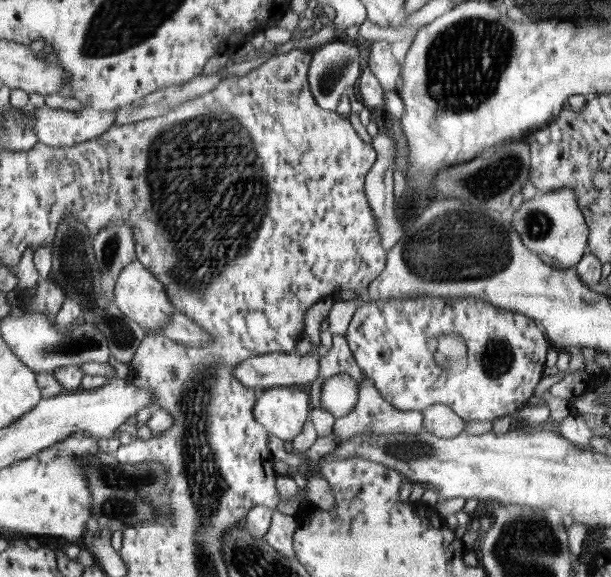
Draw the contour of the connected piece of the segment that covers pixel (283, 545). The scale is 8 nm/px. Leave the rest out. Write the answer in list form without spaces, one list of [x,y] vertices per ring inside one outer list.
[[[274,510],[271,525],[263,539],[276,551],[290,558],[295,558],[293,536],[298,527],[295,516]]]

